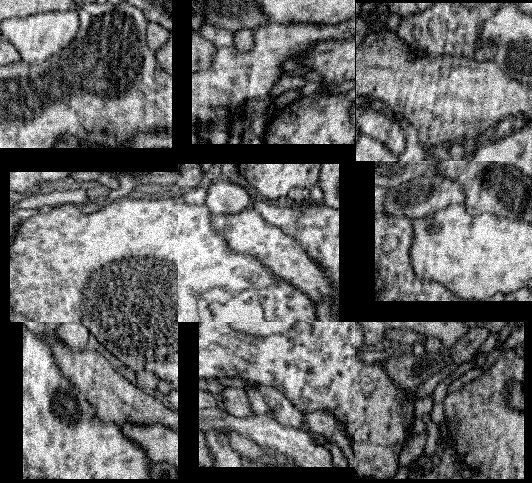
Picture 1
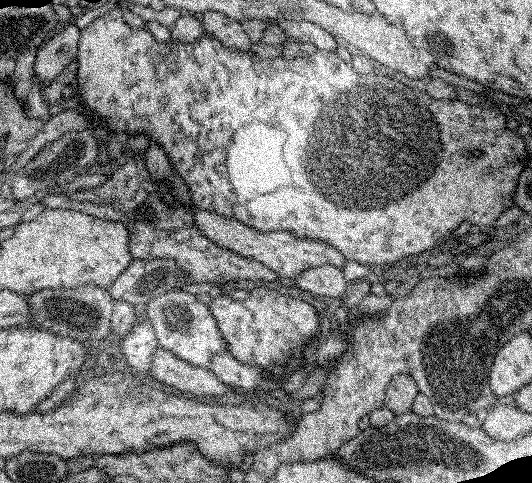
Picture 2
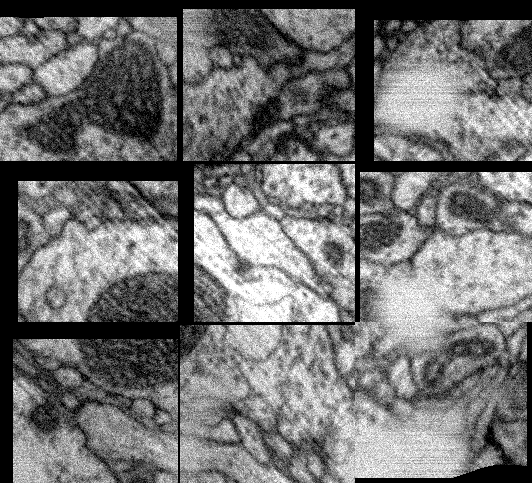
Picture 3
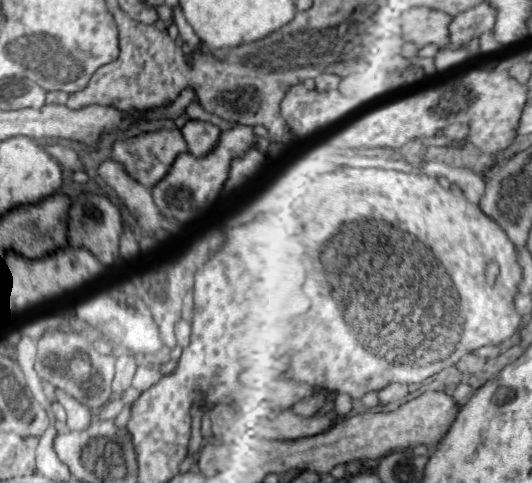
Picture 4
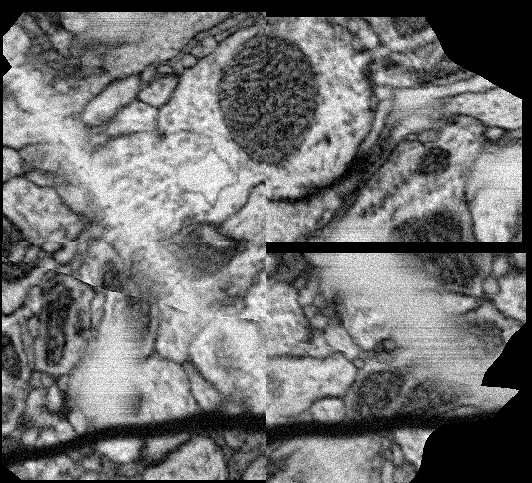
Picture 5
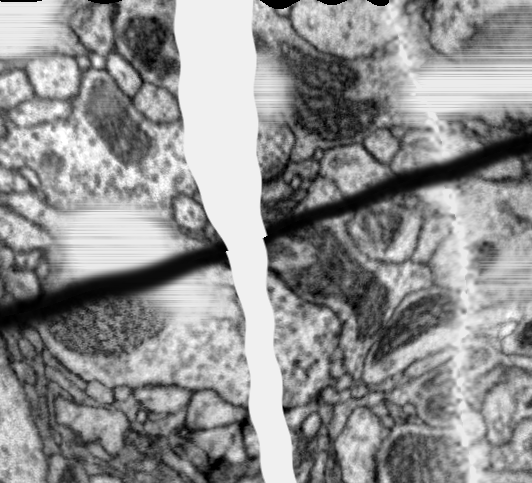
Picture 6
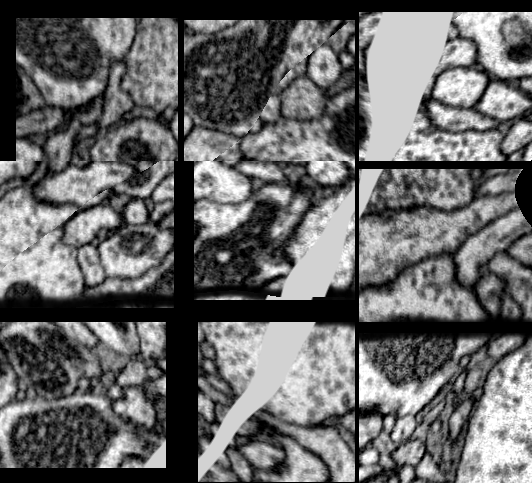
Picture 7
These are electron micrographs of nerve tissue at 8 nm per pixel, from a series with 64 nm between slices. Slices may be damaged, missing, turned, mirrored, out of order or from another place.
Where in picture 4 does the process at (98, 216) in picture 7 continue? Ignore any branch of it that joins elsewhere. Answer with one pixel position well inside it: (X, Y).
(95, 226)

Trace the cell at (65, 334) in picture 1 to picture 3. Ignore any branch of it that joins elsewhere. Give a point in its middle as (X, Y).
(70, 378)

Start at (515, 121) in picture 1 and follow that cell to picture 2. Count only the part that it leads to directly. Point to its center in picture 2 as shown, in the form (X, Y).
(56, 395)

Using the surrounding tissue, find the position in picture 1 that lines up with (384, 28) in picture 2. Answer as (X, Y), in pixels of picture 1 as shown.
(118, 422)

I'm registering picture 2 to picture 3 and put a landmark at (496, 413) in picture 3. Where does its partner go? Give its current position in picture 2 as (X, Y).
(6, 116)

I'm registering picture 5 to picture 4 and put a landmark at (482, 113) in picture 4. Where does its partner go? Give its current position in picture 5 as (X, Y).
(448, 133)

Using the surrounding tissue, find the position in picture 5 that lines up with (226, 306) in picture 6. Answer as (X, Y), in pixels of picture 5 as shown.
(213, 177)

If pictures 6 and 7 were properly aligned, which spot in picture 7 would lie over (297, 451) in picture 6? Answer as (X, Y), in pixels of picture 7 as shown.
(259, 463)

